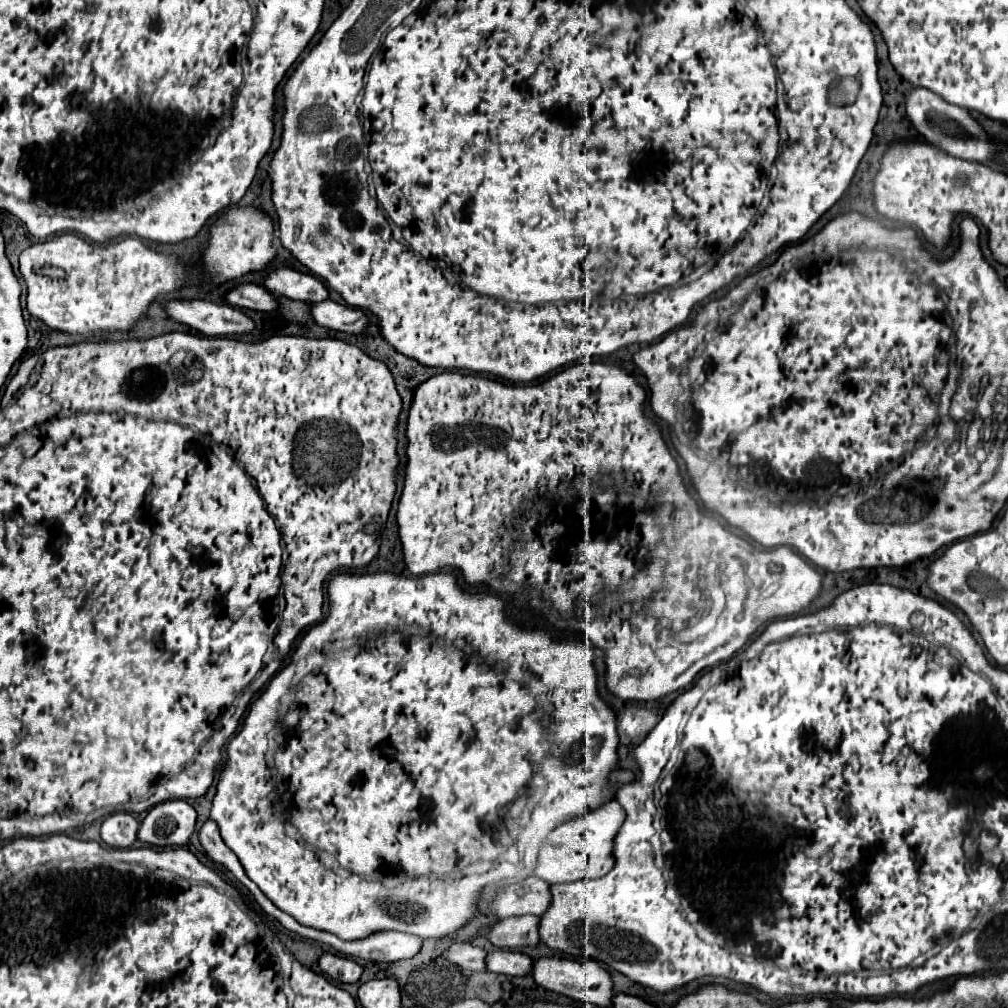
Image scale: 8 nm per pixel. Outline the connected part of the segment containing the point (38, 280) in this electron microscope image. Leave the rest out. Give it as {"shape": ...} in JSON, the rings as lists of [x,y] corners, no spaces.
{"shape":[[[59,234],[51,240],[37,242],[21,252],[19,256],[19,272],[27,282],[27,308],[31,316],[43,320],[49,328],[65,330],[71,334],[87,336],[89,332],[111,332],[111,330],[129,330],[139,318],[145,316],[147,306],[157,298],[169,292],[175,292],[183,286],[185,272],[177,256],[159,254],[139,238],[123,238],[119,242],[109,244],[93,244],[85,242],[75,234]]]}

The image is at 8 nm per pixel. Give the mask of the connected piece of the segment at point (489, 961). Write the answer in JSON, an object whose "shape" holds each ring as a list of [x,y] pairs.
{"shape":[[[493,950],[485,958],[485,966],[489,972],[509,974],[509,976],[525,976],[531,972],[531,958],[513,950]]]}

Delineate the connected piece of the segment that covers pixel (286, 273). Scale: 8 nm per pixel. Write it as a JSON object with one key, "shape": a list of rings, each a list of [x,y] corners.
{"shape":[[[291,268],[269,270],[263,278],[263,286],[275,296],[285,296],[301,302],[321,302],[327,298],[327,288],[319,278]]]}

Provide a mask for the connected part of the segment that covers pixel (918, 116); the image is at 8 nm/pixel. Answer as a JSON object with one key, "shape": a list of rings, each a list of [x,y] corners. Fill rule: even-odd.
{"shape":[[[913,86],[905,94],[905,108],[907,108],[907,116],[909,116],[911,124],[917,128],[917,132],[929,144],[935,144],[935,146],[943,148],[949,154],[959,154],[961,158],[985,162],[985,160],[989,160],[993,156],[993,152],[997,148],[987,138],[987,134],[983,132],[983,128],[969,116],[969,112],[965,108],[959,108],[959,106],[953,106],[949,102],[943,102],[943,98],[939,98],[937,94],[929,92],[925,88]]]}

